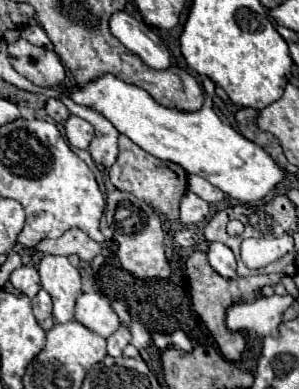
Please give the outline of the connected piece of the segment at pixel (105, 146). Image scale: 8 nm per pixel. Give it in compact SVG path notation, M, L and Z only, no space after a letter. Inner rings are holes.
M50 88L50 90L44 90L44 94L48 98L60 98L72 114L88 120L96 128L96 136L94 136L94 140L90 142L90 148L88 148L90 156L98 166L110 168L118 158L118 130L100 112L96 112L92 108L86 108L86 106L78 106L76 102L66 98L66 94L62 90L52 90Z

